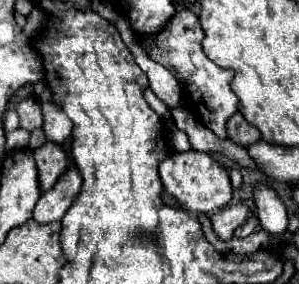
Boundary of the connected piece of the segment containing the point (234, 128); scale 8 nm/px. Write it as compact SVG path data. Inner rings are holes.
M234 113L228 119L226 129L228 129L228 139L242 147L250 147L256 141L260 141L260 131L256 127L252 127L240 113Z

